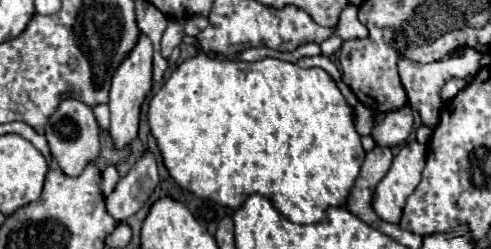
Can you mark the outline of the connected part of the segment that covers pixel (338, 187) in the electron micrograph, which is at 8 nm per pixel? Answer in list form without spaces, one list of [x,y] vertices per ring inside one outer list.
[[[199,52],[195,58],[185,60],[177,66],[177,70],[171,74],[171,78],[163,84],[163,88],[151,98],[149,102],[149,126],[151,134],[157,140],[157,146],[163,154],[163,162],[173,176],[173,180],[193,192],[199,198],[213,200],[215,204],[227,206],[227,208],[241,208],[245,200],[251,194],[261,194],[271,200],[271,204],[291,222],[295,224],[315,224],[325,220],[325,212],[331,206],[347,206],[347,198],[351,188],[355,186],[355,180],[361,172],[361,164],[365,160],[365,150],[361,146],[361,136],[355,130],[353,122],[353,108],[347,104],[345,96],[333,82],[333,78],[323,68],[299,68],[293,62],[283,62],[277,58],[263,58],[259,62],[237,62],[237,60],[221,60],[221,58],[209,58],[207,54]]]

